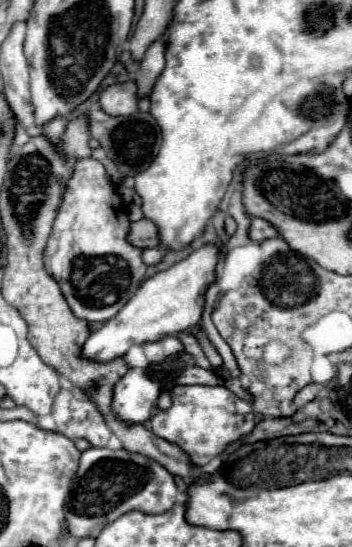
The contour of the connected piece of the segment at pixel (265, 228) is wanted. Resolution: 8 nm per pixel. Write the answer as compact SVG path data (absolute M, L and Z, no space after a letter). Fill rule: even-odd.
M254 219L250 225L250 239L254 239L254 241L264 241L264 239L270 239L276 235L278 233L274 233L274 225L270 225L268 221Z

